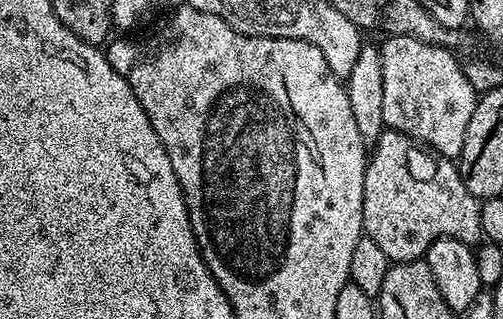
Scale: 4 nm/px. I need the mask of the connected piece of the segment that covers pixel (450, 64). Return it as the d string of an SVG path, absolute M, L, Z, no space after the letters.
M390 34L385 38L380 51L386 128L403 132L440 156L461 156L468 122L472 122L472 110L476 110L479 97L464 74L463 61L457 60L450 48L422 42L415 36Z

